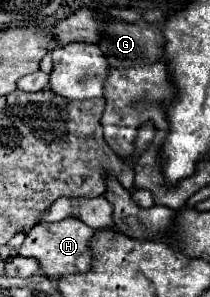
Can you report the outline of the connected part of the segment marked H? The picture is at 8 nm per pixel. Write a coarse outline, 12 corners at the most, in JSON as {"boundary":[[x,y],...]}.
{"boundary":[[78,217],[38,223],[18,249],[48,277],[92,269],[98,229]]}

